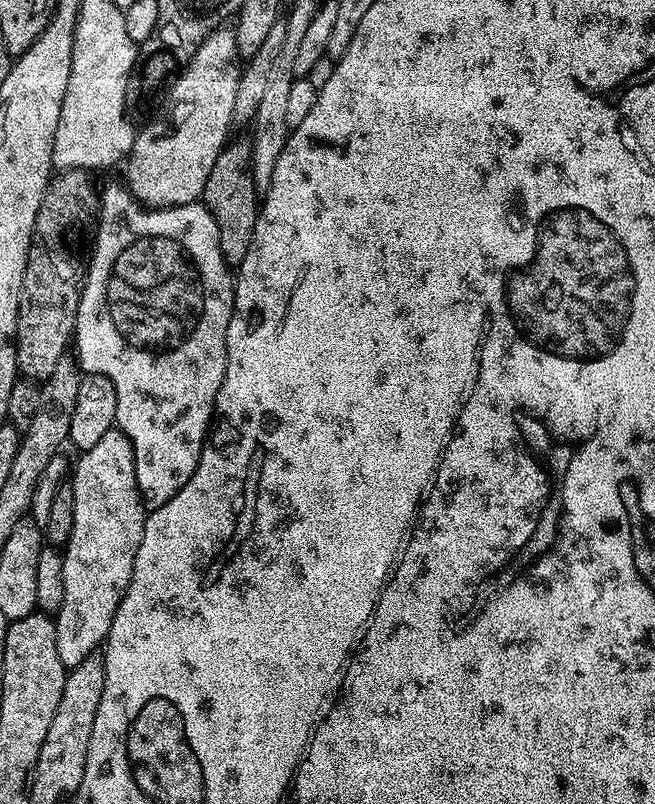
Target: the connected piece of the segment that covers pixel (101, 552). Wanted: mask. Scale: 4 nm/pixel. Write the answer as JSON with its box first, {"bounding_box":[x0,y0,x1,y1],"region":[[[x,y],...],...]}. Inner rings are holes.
{"bounding_box":[55,430,146,669],"region":[[[113,430],[105,434],[90,450],[86,450],[79,457],[81,460],[76,464],[76,473],[70,476],[70,485],[73,490],[73,532],[69,536],[68,543],[63,549],[64,554],[64,597],[62,606],[55,613],[56,633],[58,634],[58,658],[62,658],[65,669],[72,669],[78,666],[78,662],[86,662],[86,658],[93,655],[103,645],[108,638],[108,631],[114,622],[114,614],[122,602],[124,592],[130,586],[130,578],[134,570],[134,558],[138,554],[138,546],[142,542],[144,533],[144,522],[146,519],[146,509],[143,500],[140,499],[140,491],[136,485],[136,457],[132,455],[132,444],[128,437],[119,430]]]}

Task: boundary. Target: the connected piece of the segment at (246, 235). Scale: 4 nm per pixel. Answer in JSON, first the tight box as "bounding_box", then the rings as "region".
{"bounding_box":[202,136,258,266],"region":[[[244,136],[229,139],[218,154],[218,162],[214,162],[214,170],[210,170],[210,178],[206,178],[202,197],[204,207],[210,210],[218,226],[218,242],[224,259],[232,266],[239,266],[246,258],[258,219],[258,189],[252,177],[252,143]]]}

